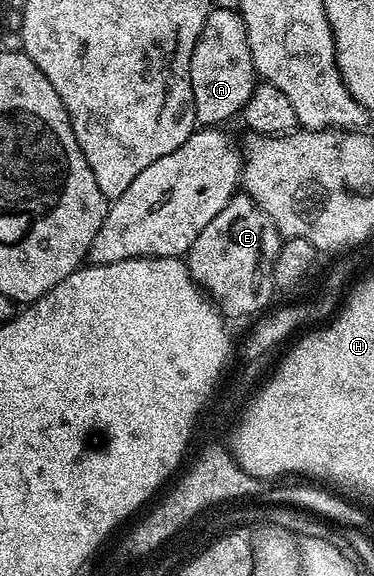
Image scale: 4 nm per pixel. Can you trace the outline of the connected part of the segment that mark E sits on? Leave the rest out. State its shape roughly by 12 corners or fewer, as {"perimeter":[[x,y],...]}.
{"perimeter":[[236,195],[196,235],[186,269],[227,318],[276,294],[283,240]]}

